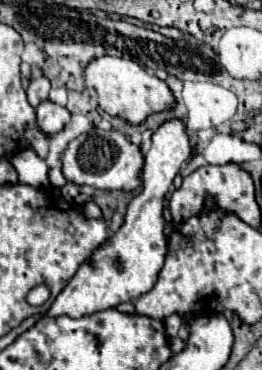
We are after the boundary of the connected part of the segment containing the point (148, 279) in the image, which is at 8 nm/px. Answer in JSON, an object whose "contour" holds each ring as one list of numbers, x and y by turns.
{"contour":[[179,120,165,122,153,132,153,144,145,152,143,164,143,192,137,194,125,212,123,226,107,238,93,256,79,266,77,274,69,280,67,288,57,296,47,316,67,314,71,318,81,318,85,314,93,314,99,310,115,308,121,302,135,300,157,282,157,274,163,268,163,260,167,256,167,236,165,236,165,220,163,220,163,196,167,194,173,178,179,174,183,162,191,158,193,150,189,146,187,128]]}

